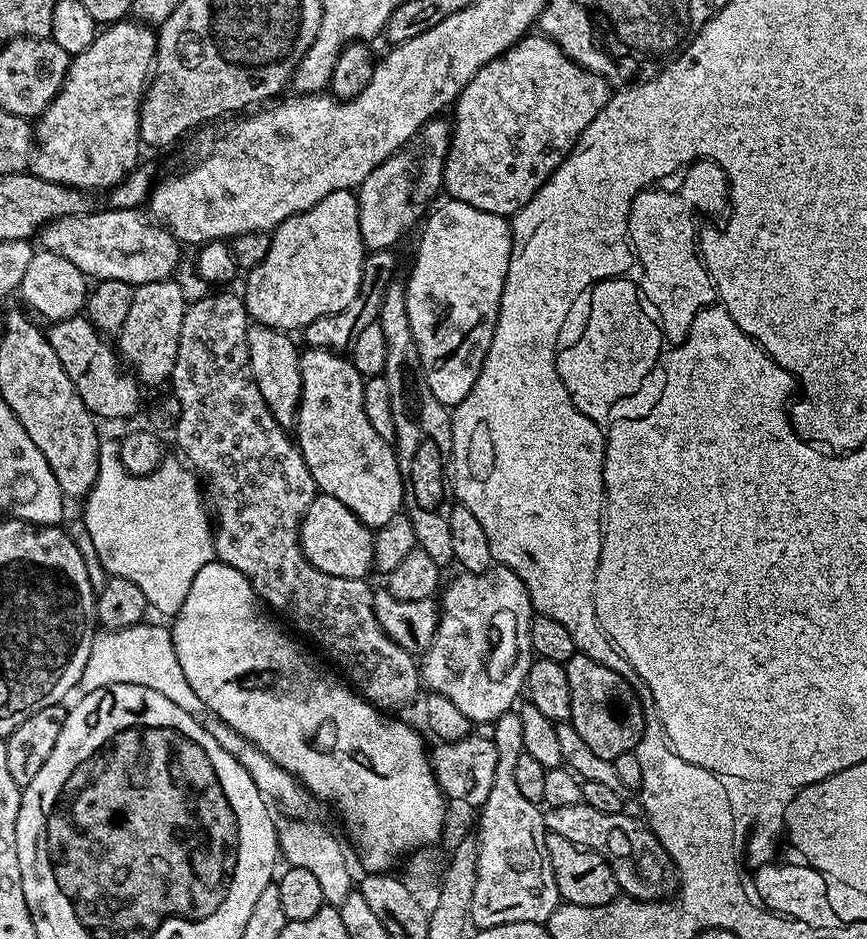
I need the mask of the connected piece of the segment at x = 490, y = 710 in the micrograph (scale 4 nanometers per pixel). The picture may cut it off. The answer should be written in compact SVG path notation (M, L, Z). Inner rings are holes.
M493 566L484 572L464 572L446 588L443 589L444 597L442 592L438 600L440 624L430 646L418 660L420 679L429 693L437 692L450 698L450 702L454 702L454 706L458 706L458 710L462 710L473 725L488 726L502 718L502 714L513 711L516 695L525 691L524 680L534 659L530 642L534 609L530 594L522 578L518 578L514 570L503 566Z

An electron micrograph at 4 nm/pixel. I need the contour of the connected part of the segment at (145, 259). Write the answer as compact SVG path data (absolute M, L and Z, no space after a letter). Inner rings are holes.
M109 207L107 211L92 210L87 214L49 220L38 233L39 247L66 258L66 262L74 262L85 277L96 276L97 281L117 280L139 286L169 279L182 251L174 233L140 208Z

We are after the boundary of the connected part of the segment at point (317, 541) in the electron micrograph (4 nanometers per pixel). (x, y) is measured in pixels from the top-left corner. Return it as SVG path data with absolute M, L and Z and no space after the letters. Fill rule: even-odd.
M318 494L310 502L300 520L300 549L302 554L322 574L338 578L365 579L374 568L374 532L338 498Z

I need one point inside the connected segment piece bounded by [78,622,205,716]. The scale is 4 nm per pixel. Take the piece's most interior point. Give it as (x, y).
(144, 655)

